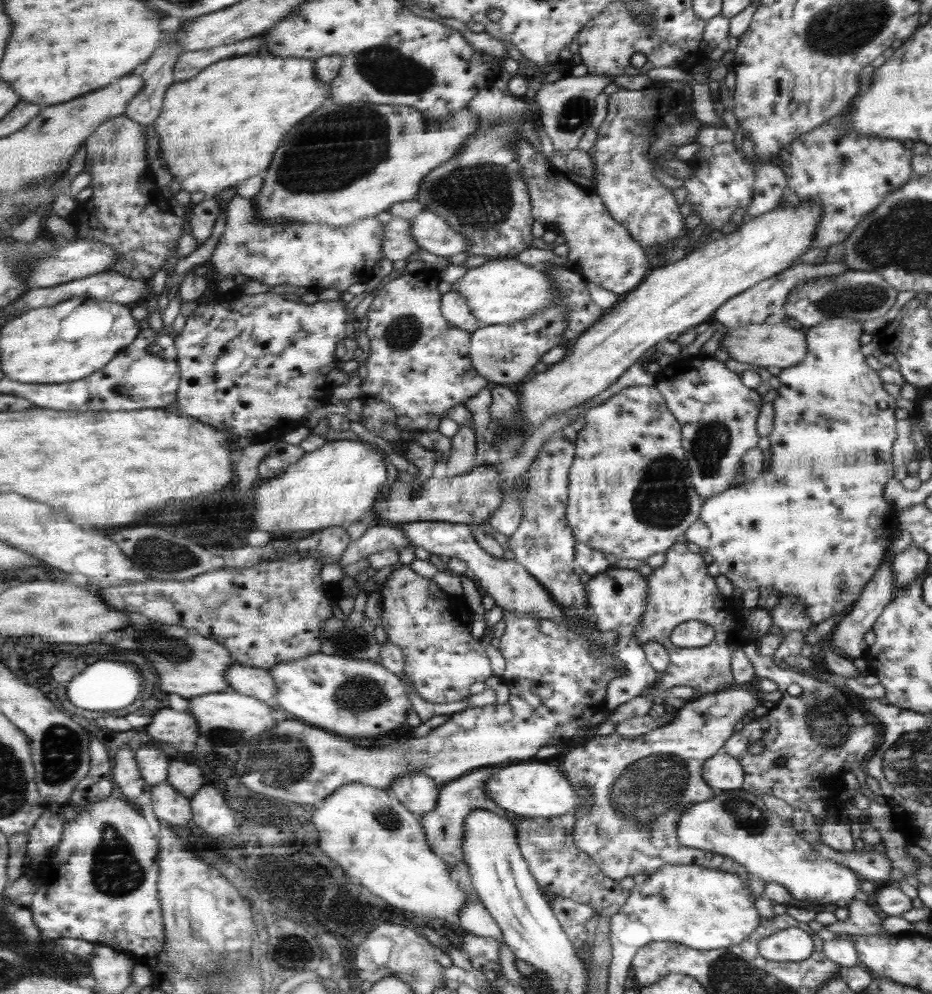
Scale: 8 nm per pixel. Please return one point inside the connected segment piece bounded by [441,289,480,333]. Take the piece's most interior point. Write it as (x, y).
(454, 307)

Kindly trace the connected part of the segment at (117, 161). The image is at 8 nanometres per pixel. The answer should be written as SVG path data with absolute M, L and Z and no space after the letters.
M120 115L113 118L97 128L97 132L88 139L86 167L82 172L92 174L94 178L94 194L83 205L70 214L76 226L76 238L104 240L112 243L118 248L122 260L108 271L130 275L134 279L152 279L164 268L167 260L176 254L178 239L183 233L191 232L190 220L186 215L177 216L173 213L170 203L171 198L162 196L162 188L154 183L154 176L151 172L152 162L148 160L155 149L155 137L152 131L148 132L141 122L135 121L132 117Z

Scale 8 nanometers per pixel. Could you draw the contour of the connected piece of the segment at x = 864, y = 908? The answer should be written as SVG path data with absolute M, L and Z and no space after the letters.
M852 900L847 905L848 919L834 924L825 925L823 928L834 933L847 933L848 935L874 936L882 930L882 919L867 902Z

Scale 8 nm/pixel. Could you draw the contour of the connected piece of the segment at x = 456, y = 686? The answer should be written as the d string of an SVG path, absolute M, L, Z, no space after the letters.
M402 565L386 578L379 590L381 598L381 625L386 631L387 640L396 644L405 656L404 673L413 691L422 698L433 702L458 702L468 697L468 688L474 682L484 682L492 676L490 662L480 646L480 640L470 636L471 626L462 626L450 614L448 594L442 592L432 579L422 578L409 565Z

